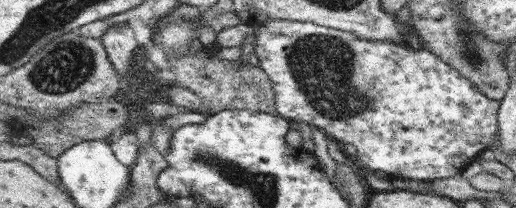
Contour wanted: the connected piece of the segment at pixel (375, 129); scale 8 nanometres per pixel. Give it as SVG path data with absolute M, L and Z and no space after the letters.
M265 20L253 26L255 39L255 53L259 60L259 69L267 74L273 91L273 105L279 116L298 121L305 121L309 127L318 128L330 139L339 140L343 144L353 145L358 163L374 171L382 171L391 177L418 179L421 182L445 179L459 174L462 169L474 160L482 150L487 150L494 143L494 135L498 131L499 102L485 97L469 80L457 73L454 68L447 67L435 55L431 55L425 48L407 49L395 42L379 40L357 39L355 35L345 31L338 31L319 24L309 22L295 22L290 20Z

